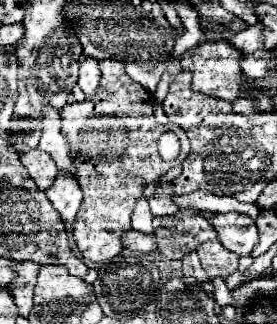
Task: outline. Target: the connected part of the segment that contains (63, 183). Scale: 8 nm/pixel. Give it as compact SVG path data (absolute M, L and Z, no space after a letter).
M57 173L55 185L45 191L47 199L53 203L53 207L61 213L65 223L73 223L79 203L83 199L81 187L77 185L77 179L67 177L67 173Z

